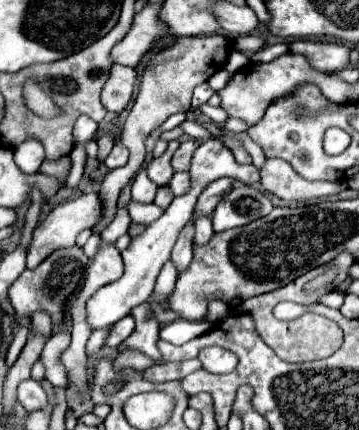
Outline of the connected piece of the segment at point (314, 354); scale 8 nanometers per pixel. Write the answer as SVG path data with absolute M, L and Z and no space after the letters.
M272 290L268 294L260 294L260 296L254 296L254 298L248 298L242 302L240 310L248 316L254 318L254 324L256 324L256 330L258 334L262 336L262 340L272 348L276 350L276 354L286 360L286 362L308 362L308 360L320 360L320 358L328 358L332 356L340 344L342 344L342 330L336 322L324 318L324 316L318 316L318 314L304 314L302 318L294 320L294 322L280 322L272 316L272 312L268 312L268 306L276 306L276 302L282 302L278 296L280 290Z

